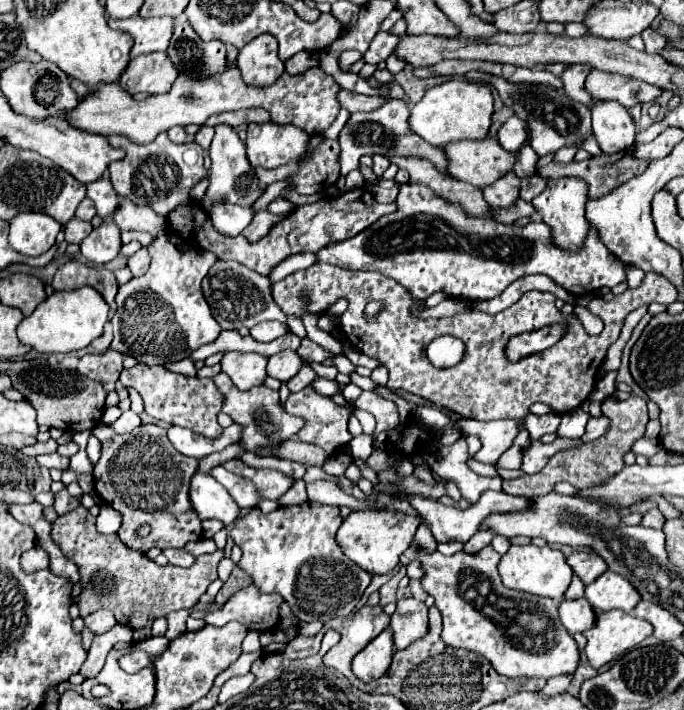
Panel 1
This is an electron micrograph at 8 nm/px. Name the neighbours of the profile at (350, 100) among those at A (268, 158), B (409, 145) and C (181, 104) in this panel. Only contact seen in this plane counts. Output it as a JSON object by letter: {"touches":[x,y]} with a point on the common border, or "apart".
{"A":"apart","B":{"touches":[371,110]},"C":{"touches":[337,99]}}

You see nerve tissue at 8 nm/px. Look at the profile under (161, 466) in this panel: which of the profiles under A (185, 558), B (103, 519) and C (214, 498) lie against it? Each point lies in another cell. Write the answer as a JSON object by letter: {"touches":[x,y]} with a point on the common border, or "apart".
{"A":{"touches":[174,548]},"B":{"touches":[117,511]},"C":{"touches":[190,500]}}

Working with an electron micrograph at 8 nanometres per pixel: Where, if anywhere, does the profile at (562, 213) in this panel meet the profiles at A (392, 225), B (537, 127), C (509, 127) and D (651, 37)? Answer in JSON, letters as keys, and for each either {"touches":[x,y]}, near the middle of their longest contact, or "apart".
{"A":{"touches":[558,245]},"B":"apart","C":"apart","D":"apart"}

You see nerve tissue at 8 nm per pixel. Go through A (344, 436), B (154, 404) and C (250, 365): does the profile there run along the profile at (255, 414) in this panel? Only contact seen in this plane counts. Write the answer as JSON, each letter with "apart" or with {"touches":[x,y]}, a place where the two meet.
{"A":{"touches":[296,416]},"B":{"touches":[220,392]},"C":{"touches":[235,384]}}

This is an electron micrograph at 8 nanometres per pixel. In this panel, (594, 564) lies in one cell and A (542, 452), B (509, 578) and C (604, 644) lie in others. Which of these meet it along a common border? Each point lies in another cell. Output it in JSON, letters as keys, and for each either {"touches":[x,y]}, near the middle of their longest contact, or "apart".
{"A":"apart","B":{"touches":[570,566]},"C":"apart"}

